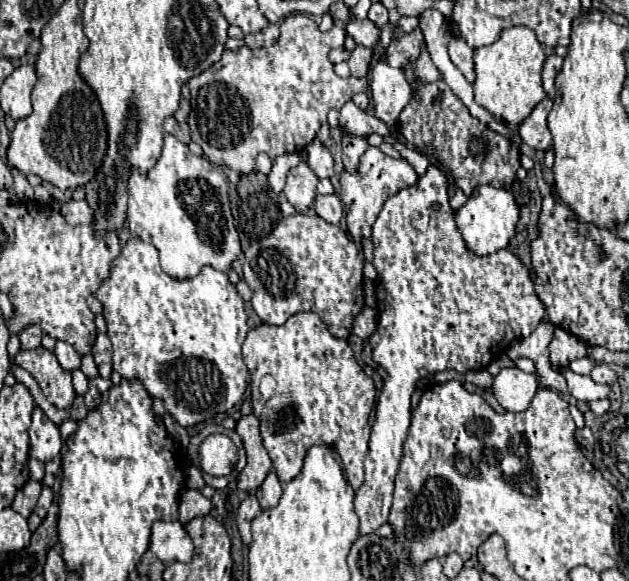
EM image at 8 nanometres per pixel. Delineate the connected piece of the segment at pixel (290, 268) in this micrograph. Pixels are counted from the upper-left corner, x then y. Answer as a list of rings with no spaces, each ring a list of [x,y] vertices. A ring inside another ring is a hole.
[[[291,215],[283,217],[279,225],[273,229],[273,233],[257,243],[253,243],[245,251],[243,261],[243,279],[253,291],[251,305],[259,319],[265,325],[283,325],[289,317],[301,311],[311,311],[321,317],[321,321],[327,323],[329,333],[337,339],[347,339],[351,333],[353,319],[361,313],[365,307],[363,301],[363,255],[359,253],[353,239],[343,231],[339,225],[331,225],[323,221],[321,217],[311,215]]]

